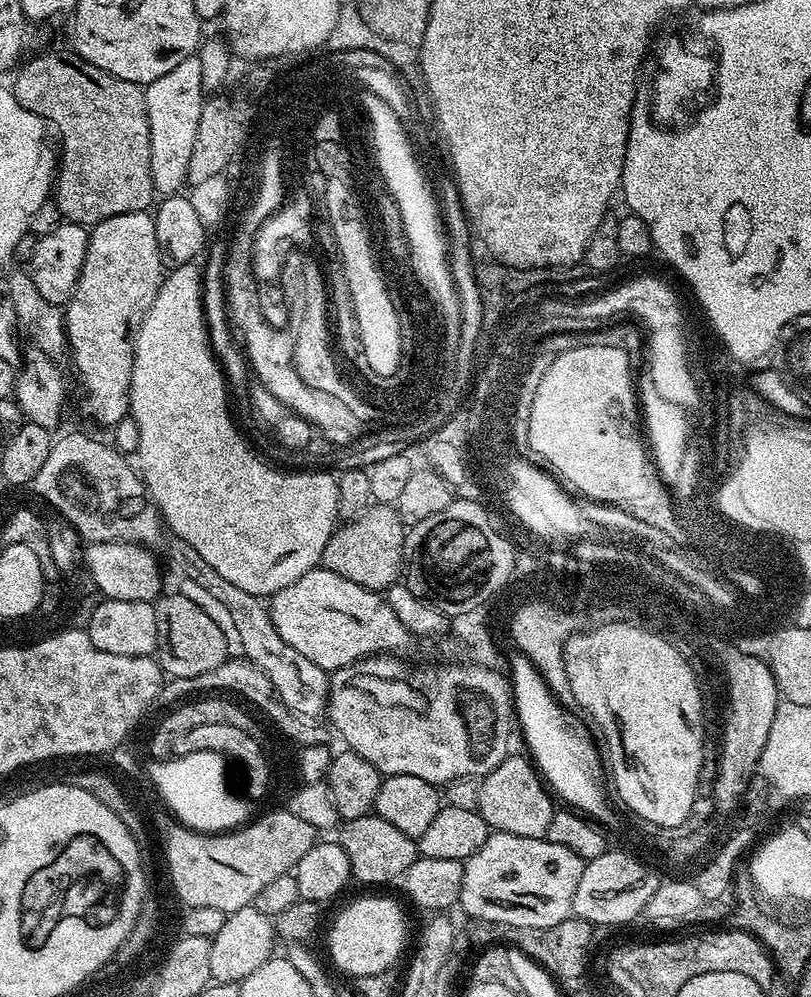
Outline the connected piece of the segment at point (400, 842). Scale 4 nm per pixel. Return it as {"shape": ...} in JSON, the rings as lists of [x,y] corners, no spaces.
{"shape":[[[369,814],[364,817],[354,818],[353,820],[344,820],[339,825],[338,842],[342,850],[346,850],[346,858],[350,858],[350,870],[352,871],[352,880],[360,884],[388,884],[391,880],[399,881],[406,870],[418,859],[418,844],[413,837],[402,834],[398,826],[393,826],[386,822],[386,818],[375,814]]]}

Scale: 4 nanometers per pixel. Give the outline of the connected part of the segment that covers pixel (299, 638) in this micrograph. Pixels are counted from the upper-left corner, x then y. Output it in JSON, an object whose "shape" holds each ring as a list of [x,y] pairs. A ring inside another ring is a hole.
{"shape":[[[322,566],[310,569],[302,574],[302,578],[298,578],[298,582],[290,582],[290,586],[278,590],[270,598],[267,610],[274,630],[281,635],[282,641],[294,646],[303,657],[310,658],[328,674],[366,656],[404,654],[400,652],[406,651],[414,639],[413,633],[400,621],[398,614],[390,610],[387,599],[381,593],[358,586],[358,582],[350,582],[350,578],[342,578],[342,574],[334,574]]]}

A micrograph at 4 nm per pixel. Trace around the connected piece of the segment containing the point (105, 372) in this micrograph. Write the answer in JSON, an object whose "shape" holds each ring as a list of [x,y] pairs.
{"shape":[[[151,211],[118,214],[114,218],[106,218],[89,231],[82,274],[64,308],[64,328],[68,331],[70,360],[76,363],[76,372],[84,383],[84,396],[88,399],[89,410],[96,415],[97,422],[105,426],[122,422],[122,418],[129,415],[132,346],[136,332],[166,275],[166,269],[160,260],[158,234],[154,230],[152,217]]]}

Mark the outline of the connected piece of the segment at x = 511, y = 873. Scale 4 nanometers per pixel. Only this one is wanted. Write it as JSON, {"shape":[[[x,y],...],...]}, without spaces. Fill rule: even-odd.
{"shape":[[[492,832],[486,838],[486,842],[482,842],[482,850],[475,852],[464,865],[464,877],[462,878],[458,908],[461,908],[464,912],[469,912],[474,918],[473,921],[503,926],[504,928],[549,928],[550,926],[558,926],[558,922],[562,922],[572,915],[574,890],[578,890],[578,878],[582,878],[584,865],[585,861],[581,860],[578,854],[574,854],[574,851],[566,846],[556,845],[547,838],[539,840],[538,838],[522,838],[518,834]]]}

